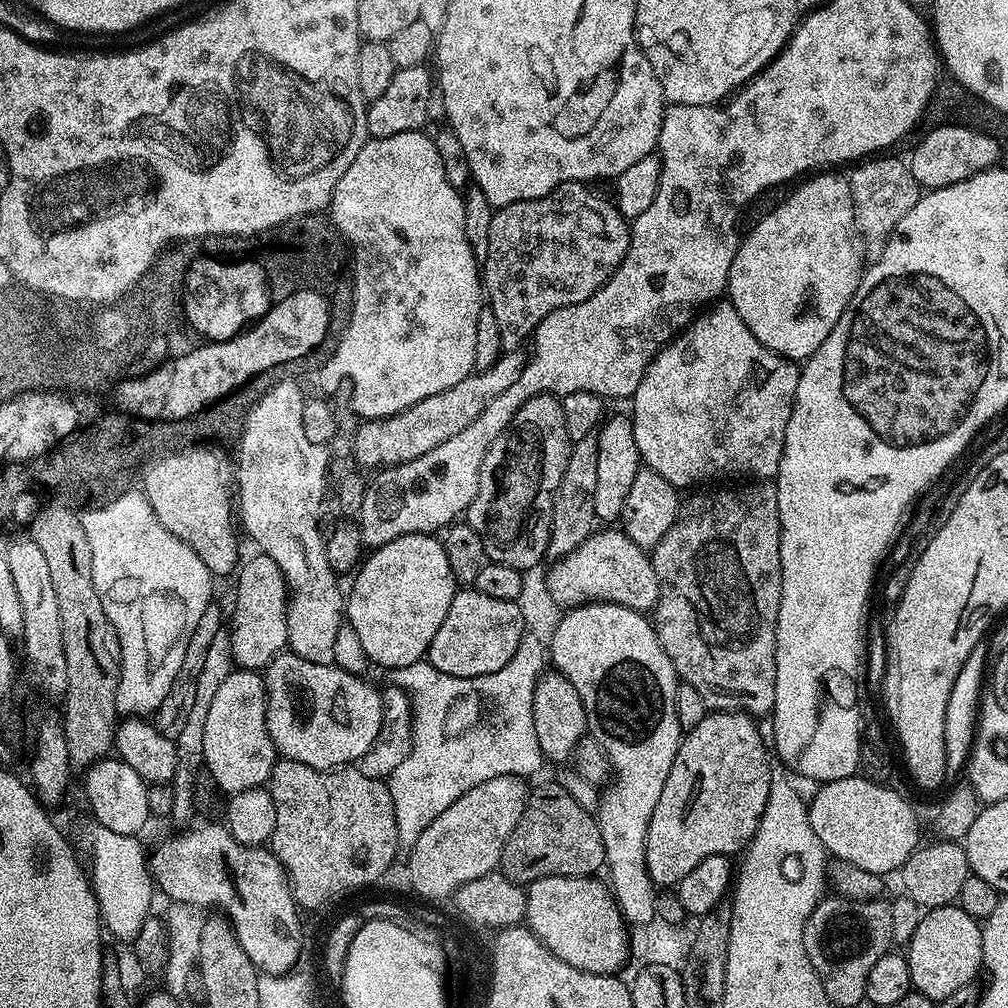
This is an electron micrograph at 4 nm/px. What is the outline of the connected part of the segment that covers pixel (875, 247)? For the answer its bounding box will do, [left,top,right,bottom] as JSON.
[847,154,922,262]

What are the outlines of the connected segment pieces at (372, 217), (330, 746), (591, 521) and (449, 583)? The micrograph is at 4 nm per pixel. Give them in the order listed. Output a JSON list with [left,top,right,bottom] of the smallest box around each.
[[324,130,486,421],[263,650,382,772],[548,435,598,561],[346,534,458,670]]

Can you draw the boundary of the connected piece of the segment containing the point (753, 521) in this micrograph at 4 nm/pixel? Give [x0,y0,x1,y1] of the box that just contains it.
[651,483,782,718]

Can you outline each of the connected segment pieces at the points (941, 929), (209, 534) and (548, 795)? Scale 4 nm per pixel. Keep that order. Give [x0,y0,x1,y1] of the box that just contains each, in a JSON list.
[[906,903,984,1002],[148,447,241,578],[498,782,605,886]]

